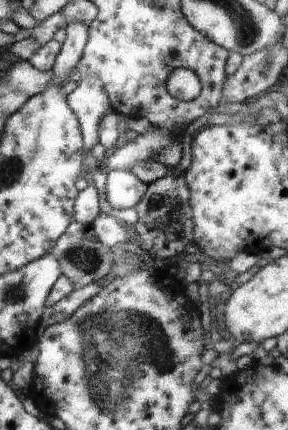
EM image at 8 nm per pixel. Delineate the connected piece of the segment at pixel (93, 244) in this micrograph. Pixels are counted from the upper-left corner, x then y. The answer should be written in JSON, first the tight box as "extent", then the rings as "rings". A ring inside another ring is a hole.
{"extent":[51,219,115,289],"rings":[[[75,219],[57,239],[57,242],[52,246],[51,252],[57,258],[57,262],[59,262],[61,274],[69,277],[69,280],[73,282],[74,289],[83,288],[91,284],[91,282],[97,282],[97,280],[105,278],[115,262],[112,248],[105,246],[105,244],[95,238],[91,224],[84,225]]]}

